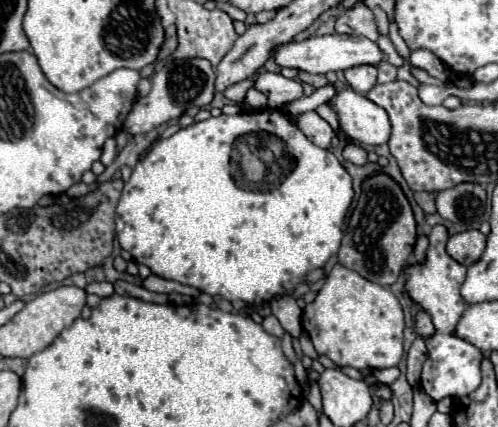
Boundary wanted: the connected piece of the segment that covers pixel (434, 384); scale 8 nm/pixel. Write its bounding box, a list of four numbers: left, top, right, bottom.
[422,334,482,400]

